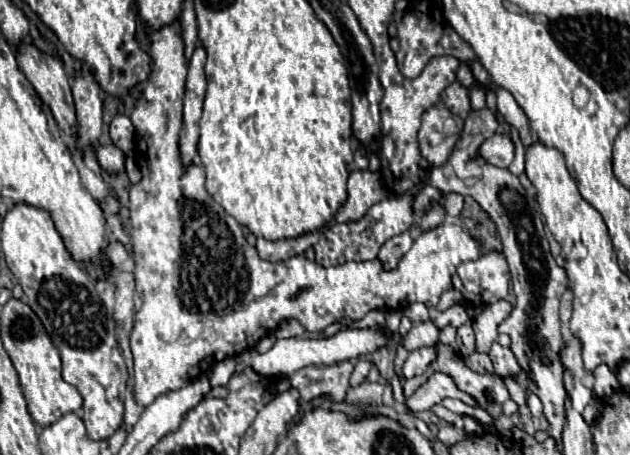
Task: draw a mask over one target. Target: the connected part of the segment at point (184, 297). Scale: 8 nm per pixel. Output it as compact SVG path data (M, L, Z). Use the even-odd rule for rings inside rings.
M181 21L155 31L155 35L145 37L147 51L153 57L153 73L143 85L141 95L131 113L131 121L137 129L137 155L143 179L131 187L129 223L131 241L135 253L135 281L137 291L143 297L143 307L135 315L135 327L131 333L131 351L135 359L135 401L147 407L159 395L183 387L191 379L197 379L205 369L225 357L241 355L247 347L255 347L265 335L273 335L281 321L297 319L307 331L321 333L327 325L339 319L363 319L369 311L381 309L403 309L409 303L421 301L433 309L443 291L451 289L451 275L455 267L463 261L473 261L481 255L481 245L469 237L469 233L459 223L445 223L431 231L425 231L413 241L413 247L399 259L397 267L387 271L379 259L373 261L349 261L335 267L321 267L303 255L291 257L289 261L263 261L257 249L247 243L241 233L241 225L217 205L205 191L205 171L201 165L185 165L179 155L179 131L183 125L183 91L187 77L187 59L183 53L183 29Z

